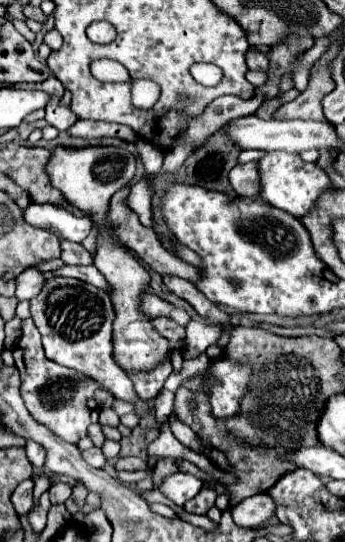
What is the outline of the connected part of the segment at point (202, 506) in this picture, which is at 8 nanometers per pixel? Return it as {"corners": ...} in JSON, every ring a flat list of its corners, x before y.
{"corners":[[204,487,194,499,186,501,186,511,196,515,206,515,208,509,214,505,214,501,216,501,216,493,210,487]]}

